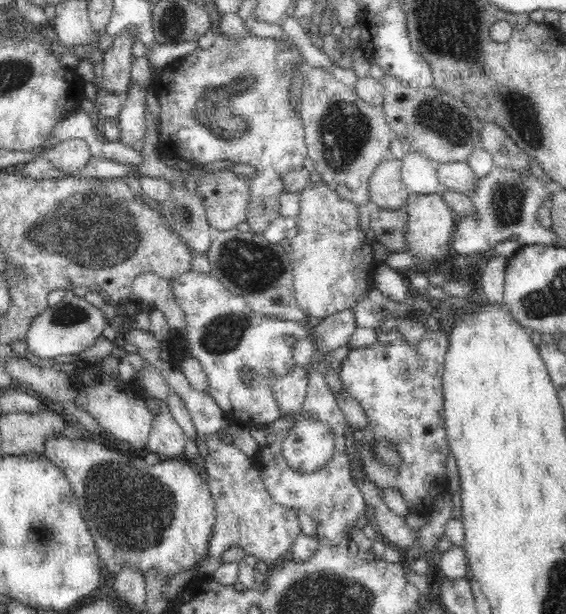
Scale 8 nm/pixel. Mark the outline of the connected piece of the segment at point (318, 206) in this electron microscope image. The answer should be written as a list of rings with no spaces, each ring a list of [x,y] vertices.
[[[325,182],[310,183],[300,194],[300,214],[295,218],[298,220],[300,232],[290,240],[286,254],[293,266],[293,287],[297,303],[312,321],[316,322],[336,312],[353,309],[360,296],[364,296],[370,289],[370,274],[378,263],[372,254],[372,244],[366,241],[366,233],[358,226],[358,204],[338,197]]]

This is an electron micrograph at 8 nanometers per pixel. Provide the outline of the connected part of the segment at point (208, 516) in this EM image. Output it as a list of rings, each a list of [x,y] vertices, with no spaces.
[[[52,436],[46,440],[44,455],[64,472],[72,485],[99,557],[112,574],[119,573],[124,566],[132,565],[144,576],[154,570],[169,580],[175,574],[196,565],[204,556],[213,534],[216,509],[209,485],[202,482],[190,462],[172,457],[149,466],[142,454],[111,450],[92,440],[70,440],[65,436]]]

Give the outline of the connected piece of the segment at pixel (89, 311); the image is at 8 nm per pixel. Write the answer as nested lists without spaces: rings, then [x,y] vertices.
[[[65,291],[64,298],[56,306],[46,308],[31,322],[25,338],[28,352],[45,361],[58,356],[80,354],[83,350],[88,350],[96,342],[96,338],[102,335],[106,323],[111,322],[104,319],[100,309],[88,303],[84,297],[78,297],[72,291]]]

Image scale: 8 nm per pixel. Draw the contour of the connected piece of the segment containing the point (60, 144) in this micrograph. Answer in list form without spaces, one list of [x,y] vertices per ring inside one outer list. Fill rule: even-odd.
[[[81,138],[60,140],[48,149],[43,156],[51,162],[60,172],[72,177],[78,170],[82,170],[91,158],[89,144]]]

